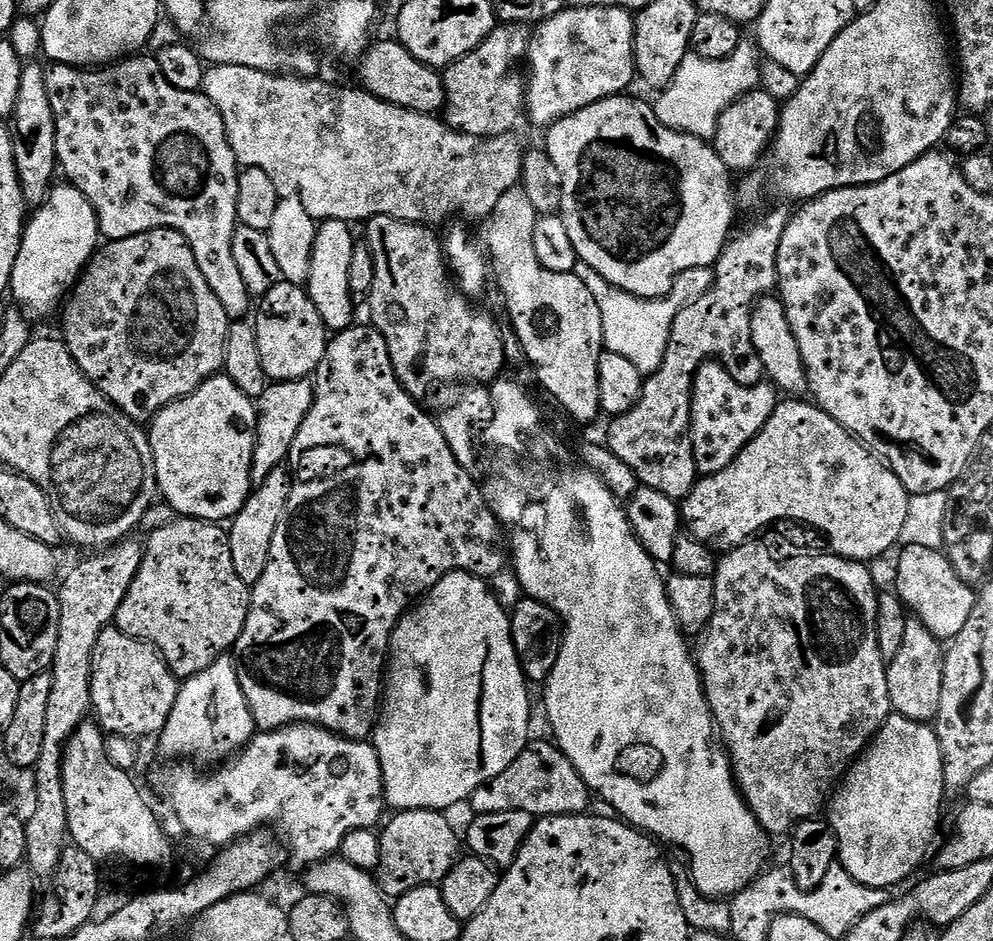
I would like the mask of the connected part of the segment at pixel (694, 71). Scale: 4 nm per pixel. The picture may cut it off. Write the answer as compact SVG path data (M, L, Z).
M746 40L741 41L735 52L721 61L704 59L695 52L688 53L684 56L678 73L654 102L657 118L674 130L710 140L716 132L722 111L738 97L760 87L766 94L770 94L770 98L781 102L794 98L800 88L801 76L785 70L783 66L778 66L778 62L769 59L765 59L760 68L760 60L762 61L759 49L753 43L748 44Z

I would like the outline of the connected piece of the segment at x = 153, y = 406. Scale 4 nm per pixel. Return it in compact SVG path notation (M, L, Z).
M152 228L149 232L134 234L130 238L107 241L92 257L88 267L80 275L76 287L70 293L70 299L63 305L63 312L64 333L62 333L62 339L64 345L70 350L74 362L78 362L82 374L86 374L86 378L90 378L92 385L103 396L110 398L110 402L114 402L114 406L121 408L131 420L151 421L152 417L158 415L163 408L170 406L175 400L186 398L191 392L198 390L198 386L205 384L211 376L217 375L223 369L230 323L228 315L226 310L222 310L222 302L218 302L218 298L214 298L214 290L210 290L210 286L206 283L206 274L202 274L186 238L169 228Z

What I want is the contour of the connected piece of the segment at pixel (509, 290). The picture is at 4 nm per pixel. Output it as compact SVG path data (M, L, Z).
M517 186L506 190L486 221L486 252L490 257L495 283L496 280L500 283L500 292L504 295L504 308L520 339L524 360L535 369L535 383L539 386L541 384L578 423L588 424L602 416L598 394L598 358L605 351L602 314L598 310L598 302L594 302L594 294L586 290L586 282L582 282L582 278L578 278L575 272L546 270L546 266L538 262L538 254L534 254L534 226L537 219L534 206L530 198L526 198L524 188Z

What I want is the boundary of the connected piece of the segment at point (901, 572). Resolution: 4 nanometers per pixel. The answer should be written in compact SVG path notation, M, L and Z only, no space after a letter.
M905 545L900 551L894 590L905 607L942 642L950 642L966 626L976 601L975 589L958 578L957 572L939 549Z

